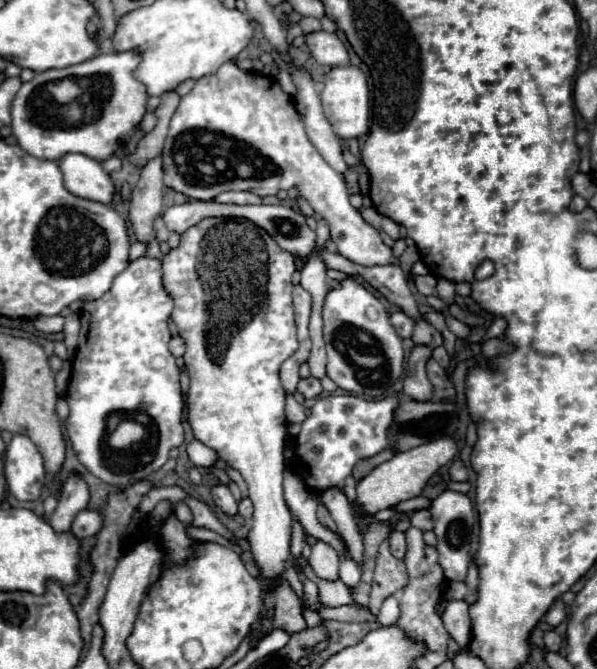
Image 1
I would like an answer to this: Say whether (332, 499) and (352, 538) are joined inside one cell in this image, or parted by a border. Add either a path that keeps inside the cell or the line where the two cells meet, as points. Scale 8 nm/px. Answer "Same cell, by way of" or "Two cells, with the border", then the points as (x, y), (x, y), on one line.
Same cell, by way of (345, 519)

